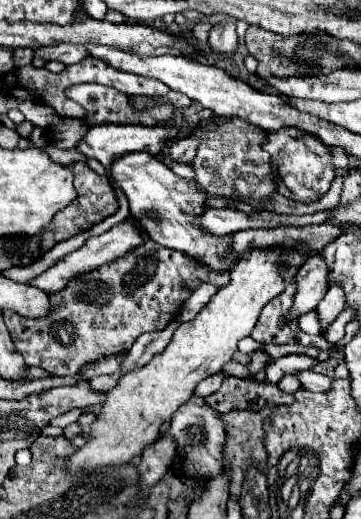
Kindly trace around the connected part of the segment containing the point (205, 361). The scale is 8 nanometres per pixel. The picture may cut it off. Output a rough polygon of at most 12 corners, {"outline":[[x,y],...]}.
{"outline":[[251,248],[147,366],[107,392],[69,468],[127,464],[285,290]]}

